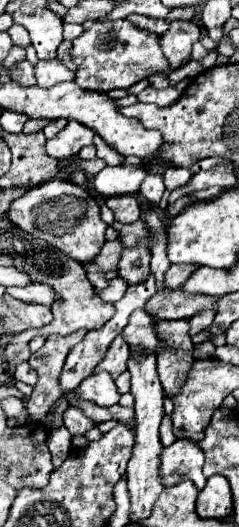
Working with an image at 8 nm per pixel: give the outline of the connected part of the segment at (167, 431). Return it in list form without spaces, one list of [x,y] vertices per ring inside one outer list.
[[[163,415],[163,421],[161,421],[161,445],[167,447],[173,441],[175,441],[175,437],[173,437],[173,431],[171,431],[171,417]]]

